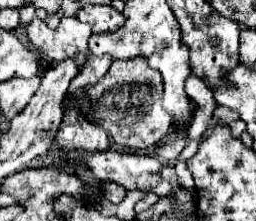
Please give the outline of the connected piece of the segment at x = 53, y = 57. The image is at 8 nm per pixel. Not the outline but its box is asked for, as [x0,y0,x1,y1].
[26,17,92,67]

